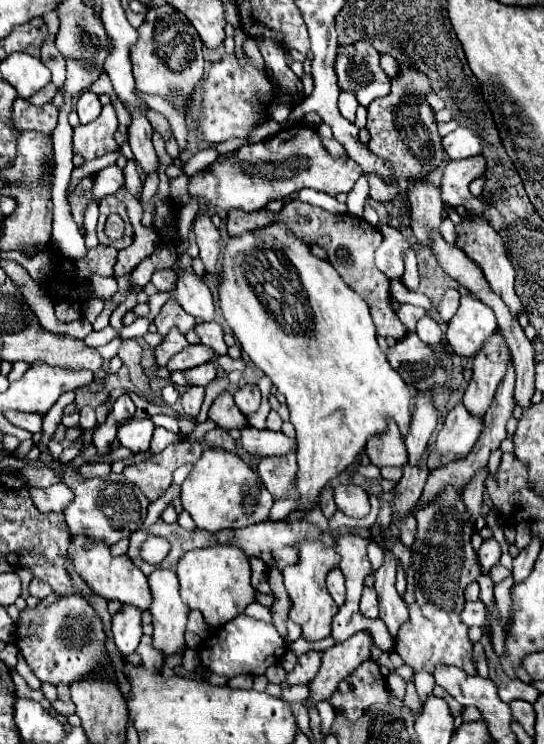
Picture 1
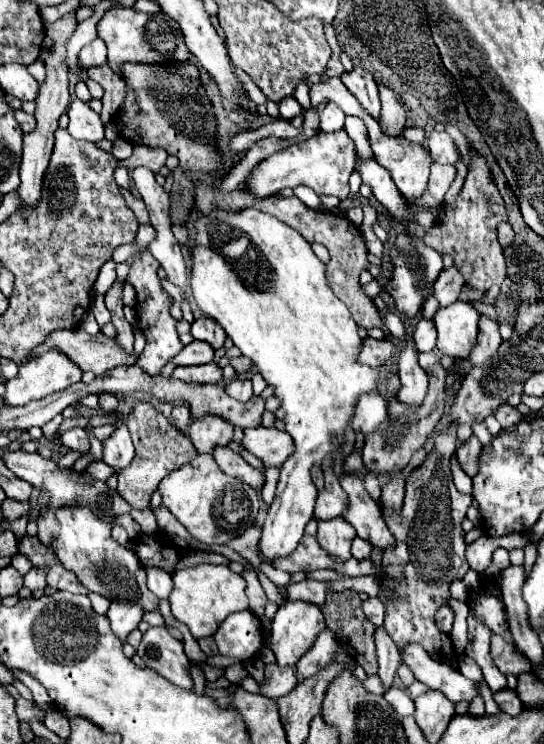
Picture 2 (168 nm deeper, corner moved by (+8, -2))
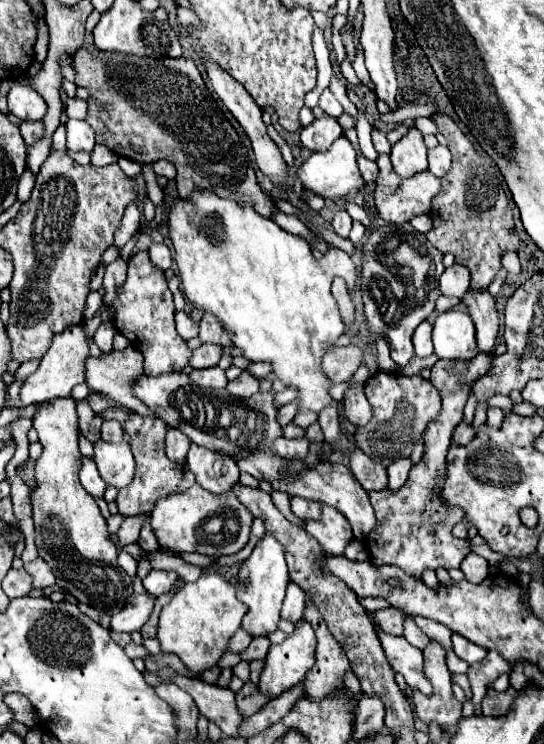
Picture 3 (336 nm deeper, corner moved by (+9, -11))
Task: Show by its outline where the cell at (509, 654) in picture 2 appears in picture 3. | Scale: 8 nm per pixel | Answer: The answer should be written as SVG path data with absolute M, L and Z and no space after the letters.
M489 652L483 662L473 664L469 668L467 676L471 682L471 692L473 692L471 702L475 708L475 715L482 715L481 702L487 692L487 686L501 674L511 674L511 664L507 664L507 660L499 656L499 652Z

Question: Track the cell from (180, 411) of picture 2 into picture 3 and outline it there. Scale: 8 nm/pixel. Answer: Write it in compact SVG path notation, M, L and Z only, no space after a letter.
M179 428L167 430L165 450L173 462L185 462L185 454L187 454L189 446L191 446L191 440L187 440L187 436L183 436L183 432L179 432Z

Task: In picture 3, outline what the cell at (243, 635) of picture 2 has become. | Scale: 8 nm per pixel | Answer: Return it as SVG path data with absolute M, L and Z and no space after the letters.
M239 628L233 636L231 636L231 640L229 640L229 646L225 648L225 652L233 652L233 654L241 654L249 644L251 644L251 636L247 634L247 632L243 632L243 628Z

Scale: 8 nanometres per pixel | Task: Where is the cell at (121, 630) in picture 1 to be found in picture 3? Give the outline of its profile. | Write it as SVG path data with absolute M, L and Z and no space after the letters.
M135 594L133 600L121 612L111 616L111 630L129 632L129 634L141 630L141 626L149 620L151 610L153 610L153 598Z

